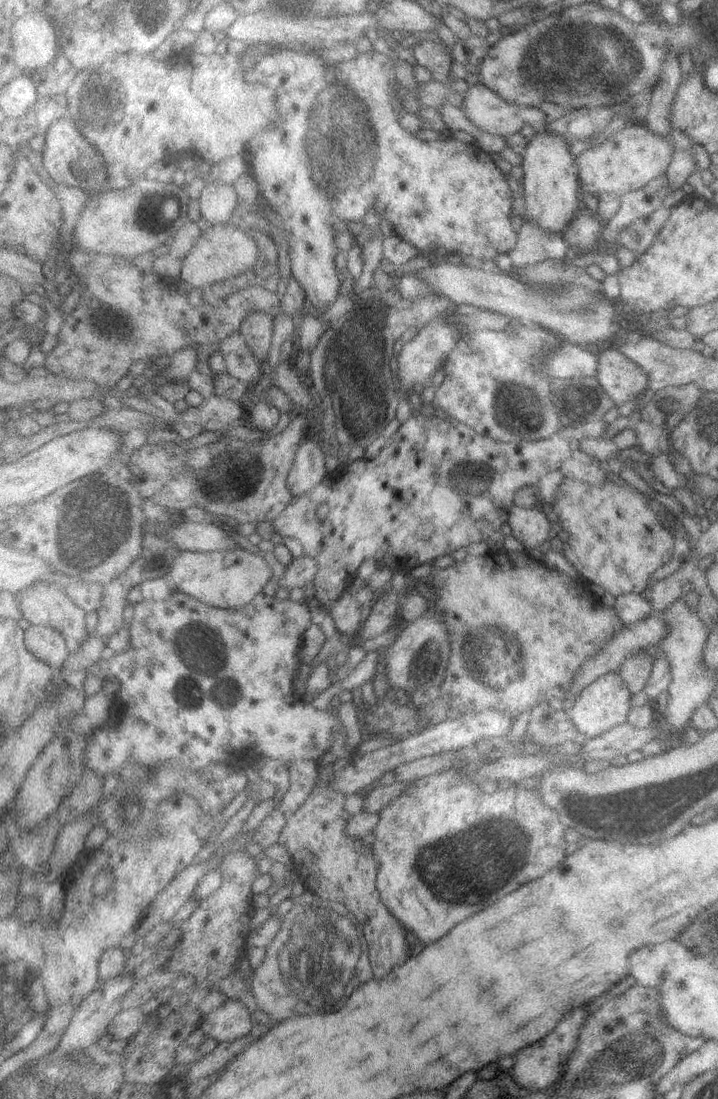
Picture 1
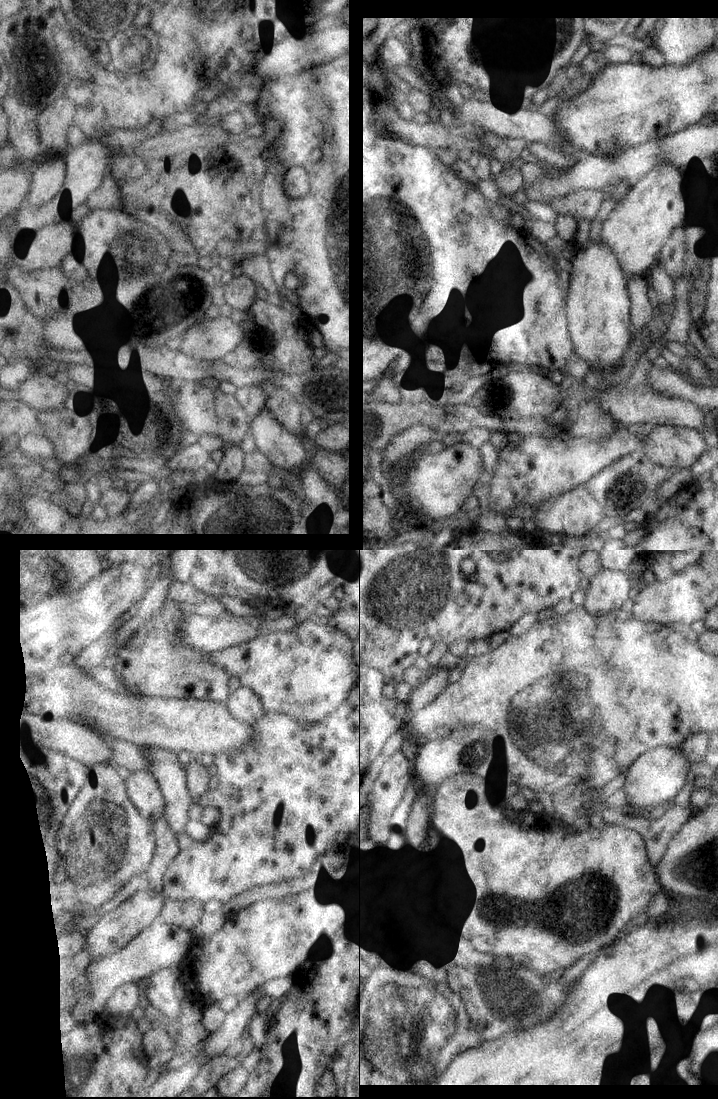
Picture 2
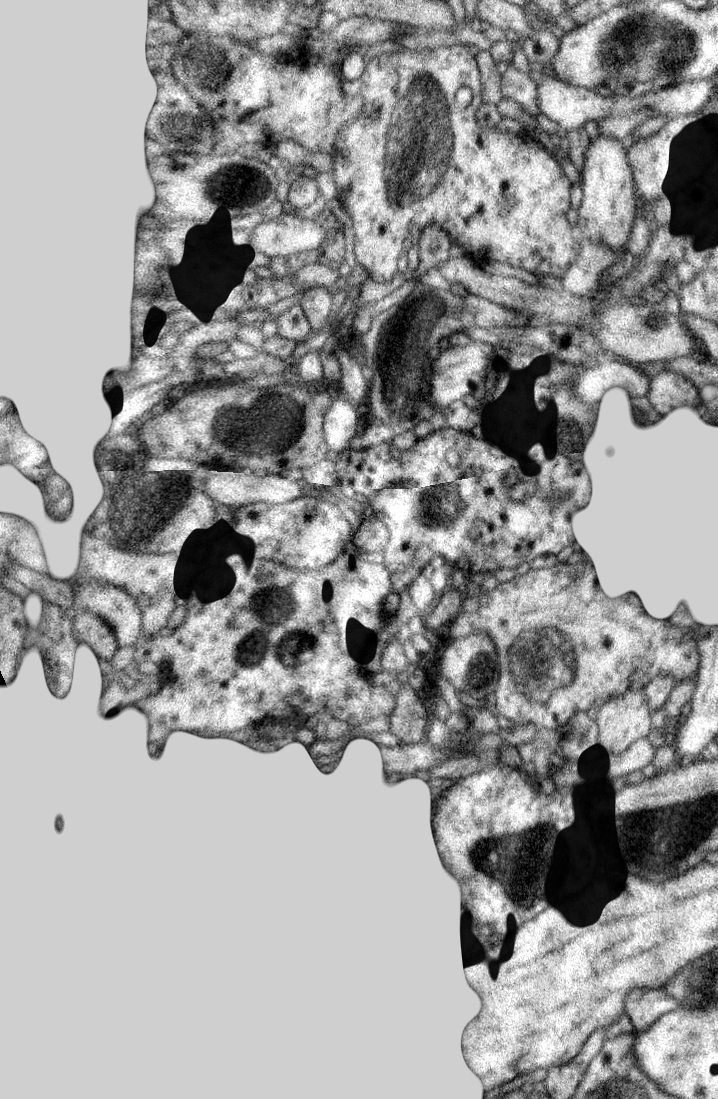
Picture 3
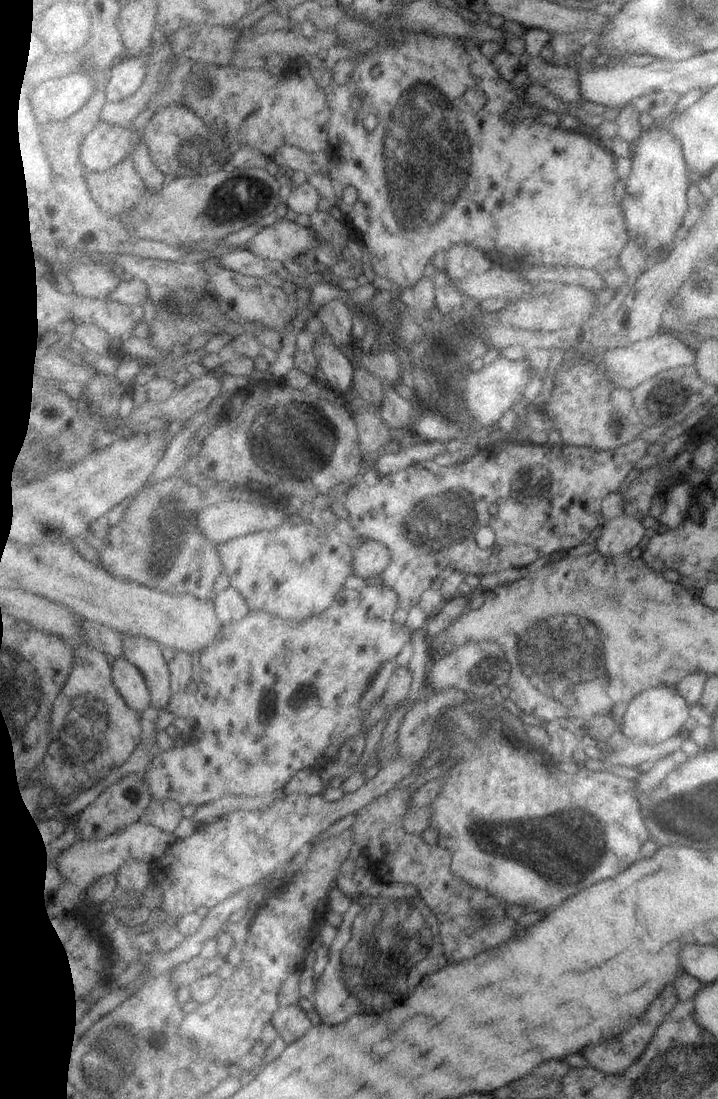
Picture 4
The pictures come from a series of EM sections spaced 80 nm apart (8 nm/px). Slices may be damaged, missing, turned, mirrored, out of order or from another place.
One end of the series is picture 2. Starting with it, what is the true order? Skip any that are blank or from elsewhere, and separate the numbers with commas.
2, 4, 3, 1

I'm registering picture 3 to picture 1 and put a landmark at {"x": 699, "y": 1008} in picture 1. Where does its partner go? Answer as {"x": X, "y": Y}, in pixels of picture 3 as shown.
{"x": 688, "y": 1066}

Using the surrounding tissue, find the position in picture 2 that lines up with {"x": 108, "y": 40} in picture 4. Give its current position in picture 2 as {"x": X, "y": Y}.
{"x": 25, "y": 145}

